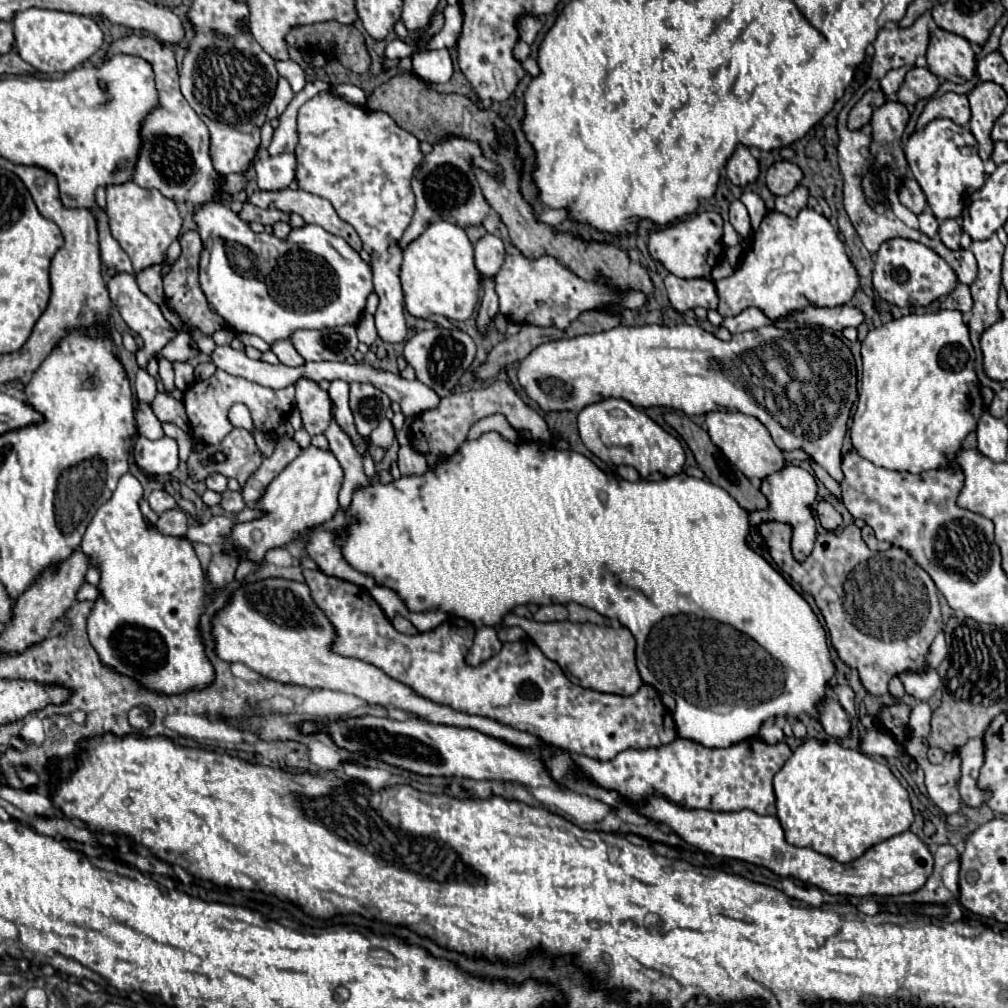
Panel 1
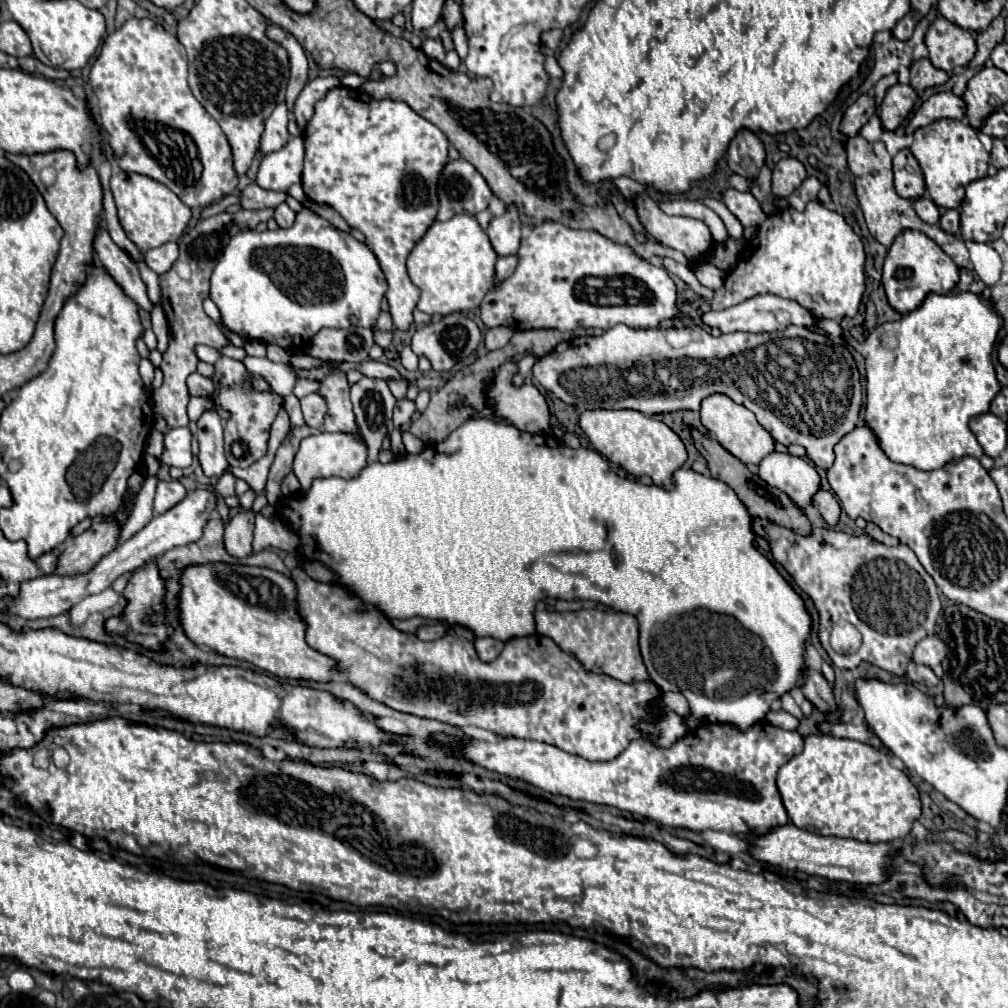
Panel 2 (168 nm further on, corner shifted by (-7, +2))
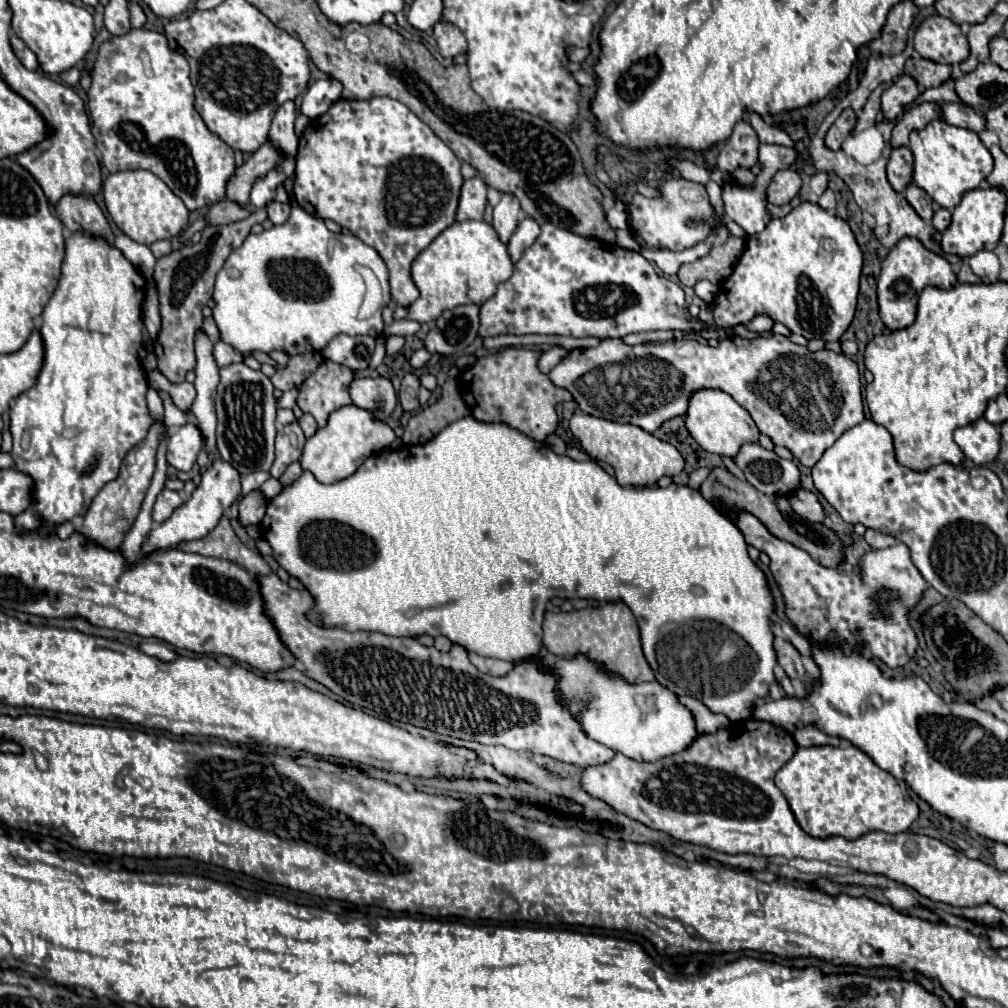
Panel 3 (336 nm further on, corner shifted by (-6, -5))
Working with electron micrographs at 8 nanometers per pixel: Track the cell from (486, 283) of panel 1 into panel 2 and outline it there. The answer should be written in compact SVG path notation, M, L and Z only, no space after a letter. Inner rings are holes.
M498 257L498 261L496 261L496 279L494 281L496 283L506 281L514 273L516 265L518 265L516 257Z

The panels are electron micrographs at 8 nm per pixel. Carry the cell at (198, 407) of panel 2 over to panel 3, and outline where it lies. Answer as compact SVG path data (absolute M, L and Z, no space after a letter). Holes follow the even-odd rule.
M157 390L157 392L159 392L159 396L161 396L161 400L163 400L163 408L165 408L165 424L167 424L171 430L183 426L183 424L187 422L189 414L181 412L181 410L173 404L173 400L171 400L171 396L169 396L167 392L163 392L163 390Z

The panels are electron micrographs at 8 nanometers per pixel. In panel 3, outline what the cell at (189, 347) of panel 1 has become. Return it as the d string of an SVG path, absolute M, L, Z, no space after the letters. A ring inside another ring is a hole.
M215 342L213 354L215 354L215 360L217 360L219 368L225 368L227 364L235 364L235 362L241 362L243 360L243 354L241 352L235 352L235 348L231 348L225 342Z

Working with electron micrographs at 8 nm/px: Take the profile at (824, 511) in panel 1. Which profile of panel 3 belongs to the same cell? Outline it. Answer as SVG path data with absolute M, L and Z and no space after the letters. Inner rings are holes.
M797 488L793 492L793 496L789 496L789 502L791 502L793 512L799 514L801 518L805 518L809 522L823 522L823 508L813 492Z

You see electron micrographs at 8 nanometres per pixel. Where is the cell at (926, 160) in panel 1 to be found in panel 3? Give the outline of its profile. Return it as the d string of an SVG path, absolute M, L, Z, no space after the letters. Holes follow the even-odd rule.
M931 120L927 128L911 132L909 148L915 156L913 182L947 210L953 210L963 198L963 194L975 190L979 182L985 180L993 170L993 158L979 140L977 132L949 126L943 120Z

